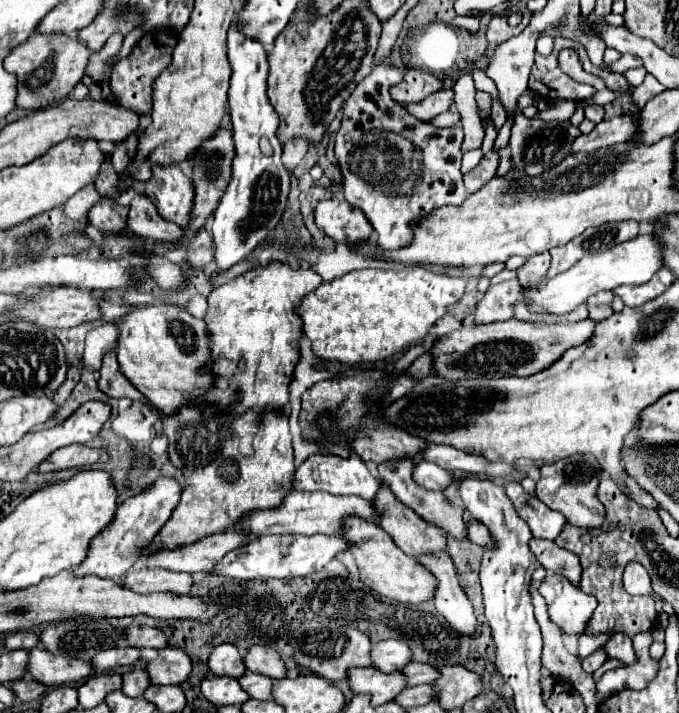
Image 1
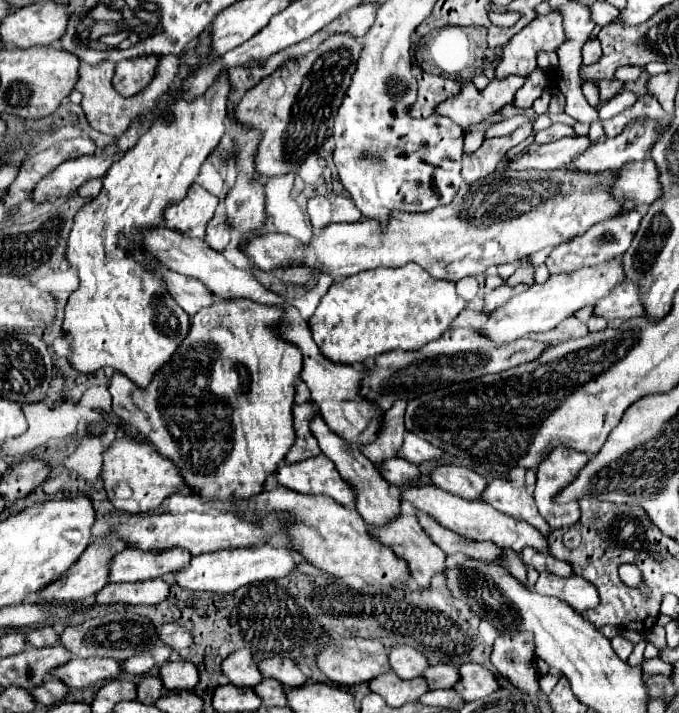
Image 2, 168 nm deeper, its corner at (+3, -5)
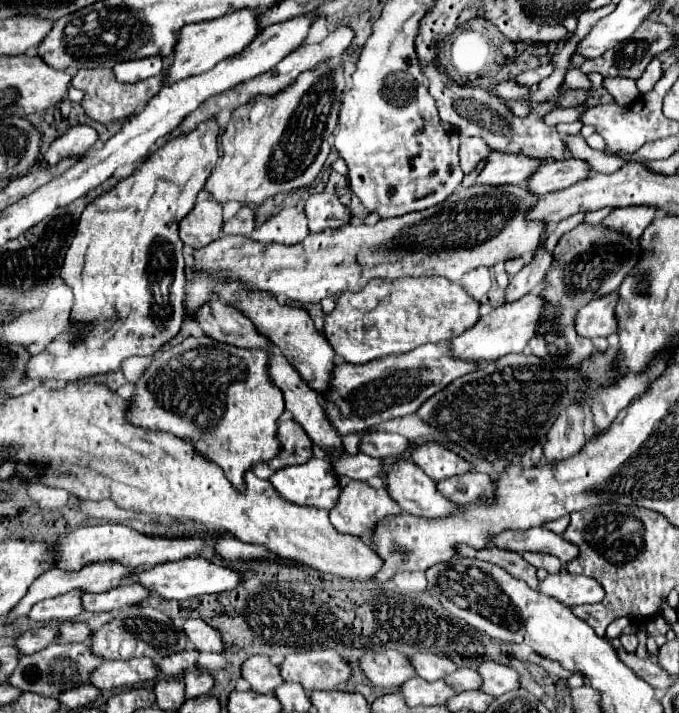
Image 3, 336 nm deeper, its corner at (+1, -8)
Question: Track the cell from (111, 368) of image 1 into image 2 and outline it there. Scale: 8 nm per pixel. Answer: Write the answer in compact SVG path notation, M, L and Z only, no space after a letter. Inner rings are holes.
M219 299L207 309L201 309L193 319L191 319L191 331L185 337L183 345L179 347L179 353L155 375L153 383L147 389L135 387L135 383L127 381L121 373L113 373L109 381L109 393L113 397L111 401L111 411L119 415L125 423L135 425L141 433L147 435L147 439L155 445L157 453L161 457L173 461L173 465L179 469L185 485L203 501L213 503L213 501L229 501L229 499L251 499L259 493L265 491L265 481L269 475L273 475L279 467L279 463L285 459L287 451L291 449L295 441L295 429L293 429L293 399L297 393L295 381L301 375L301 365L303 365L303 355L299 353L297 345L291 345L289 341L279 337L279 323L281 323L281 311L279 307L269 307L269 305L255 305L255 301L247 299Z

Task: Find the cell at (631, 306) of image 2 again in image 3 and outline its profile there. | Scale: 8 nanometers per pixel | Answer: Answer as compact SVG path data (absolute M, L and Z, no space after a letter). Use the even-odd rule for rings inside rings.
M607 294L601 298L591 300L587 306L583 306L575 316L575 330L583 338L595 338L595 336L609 336L617 330L613 308L617 304L615 294Z

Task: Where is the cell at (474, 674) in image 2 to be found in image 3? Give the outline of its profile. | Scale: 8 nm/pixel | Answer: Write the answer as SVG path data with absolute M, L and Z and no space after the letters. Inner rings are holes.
M489 660L479 666L479 674L483 678L481 692L485 694L501 696L505 692L519 688L519 672L513 670L511 666L503 666L503 664Z

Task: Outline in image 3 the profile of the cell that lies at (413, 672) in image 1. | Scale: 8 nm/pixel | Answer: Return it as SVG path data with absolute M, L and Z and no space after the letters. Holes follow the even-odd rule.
M459 668L457 672L449 674L443 678L455 692L465 692L465 690L479 690L483 680L477 670L471 668Z

